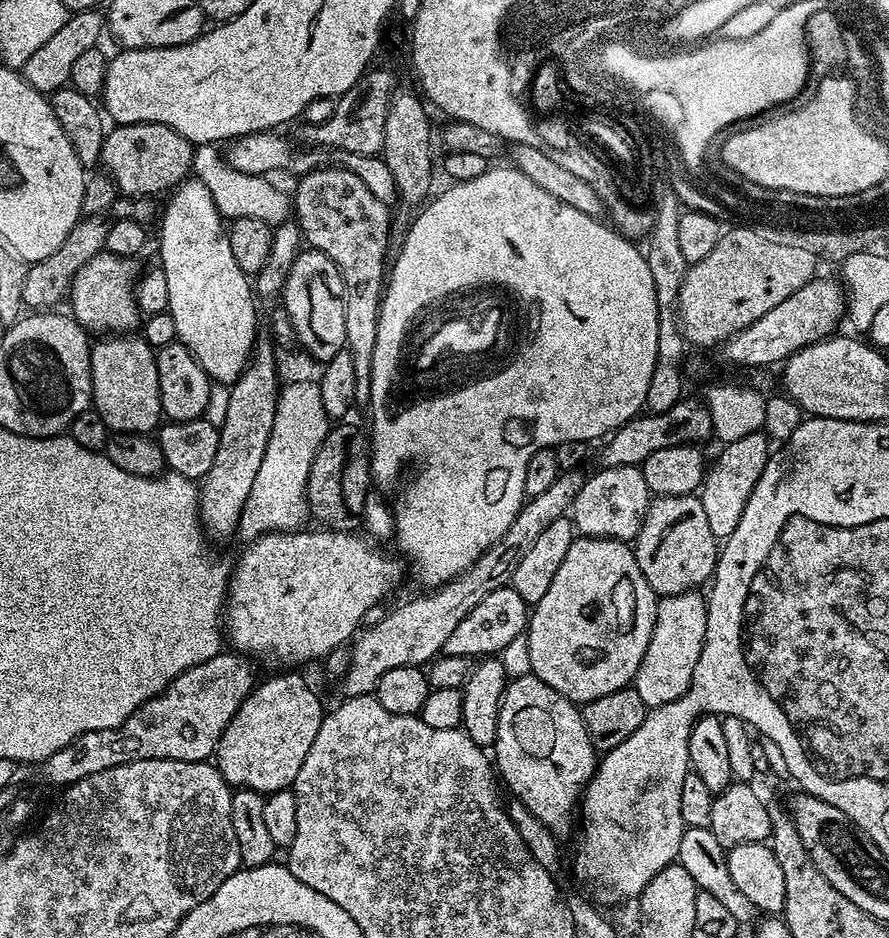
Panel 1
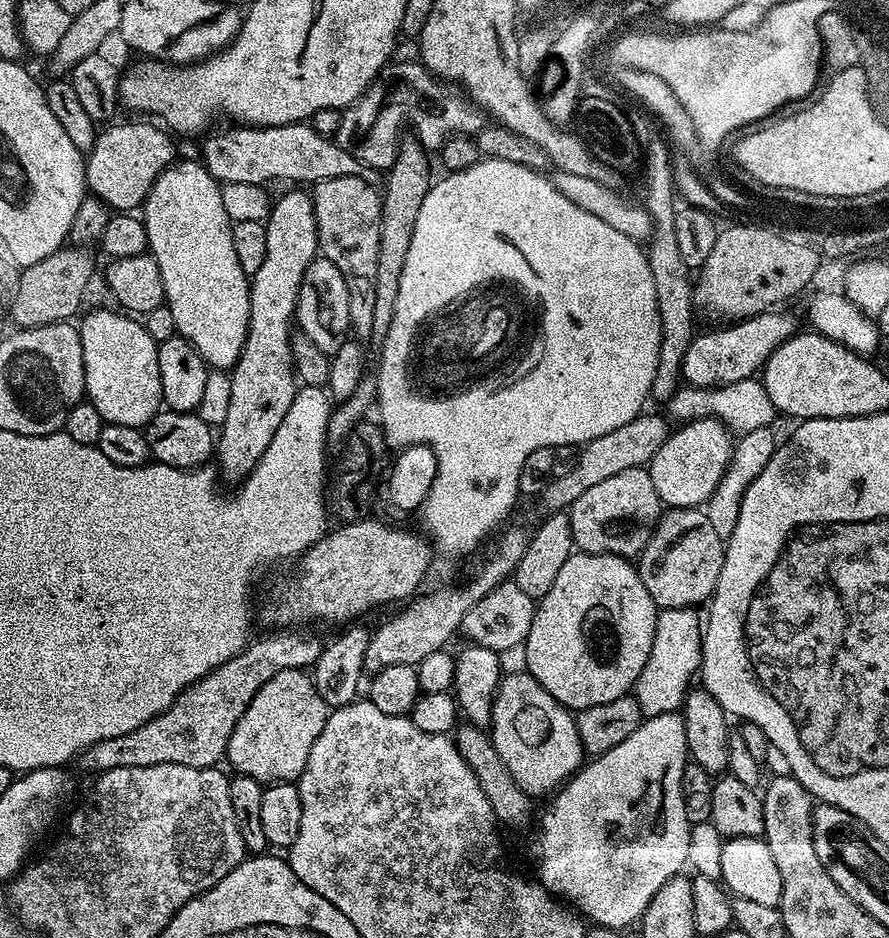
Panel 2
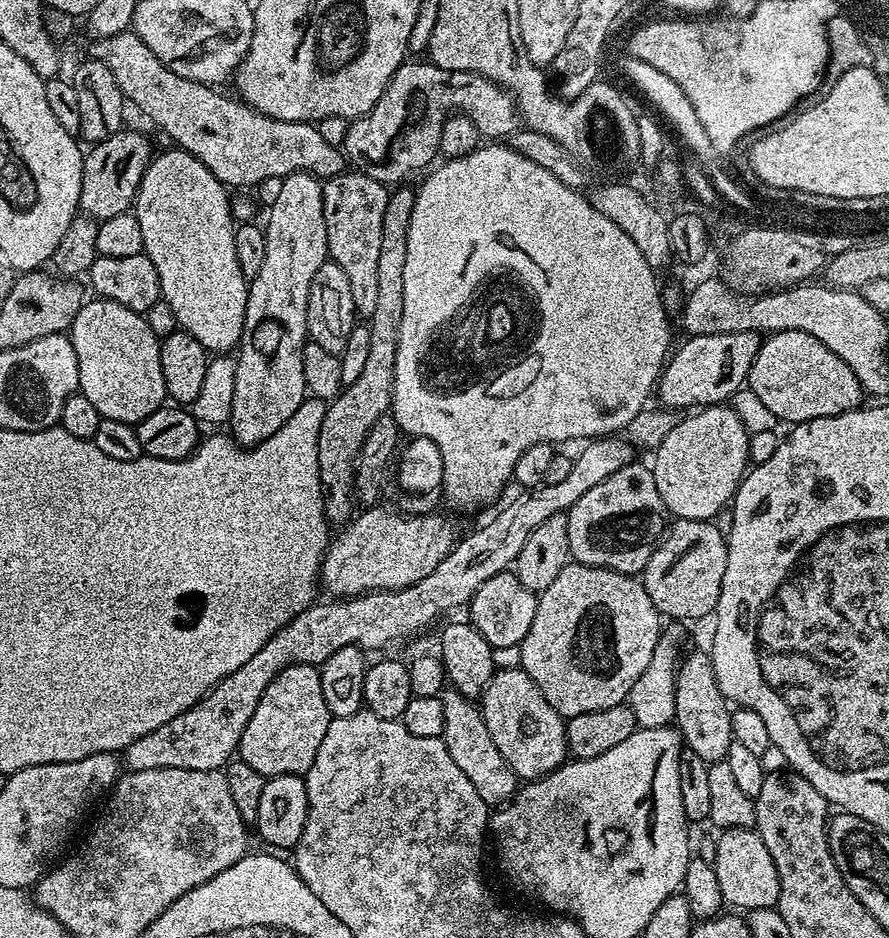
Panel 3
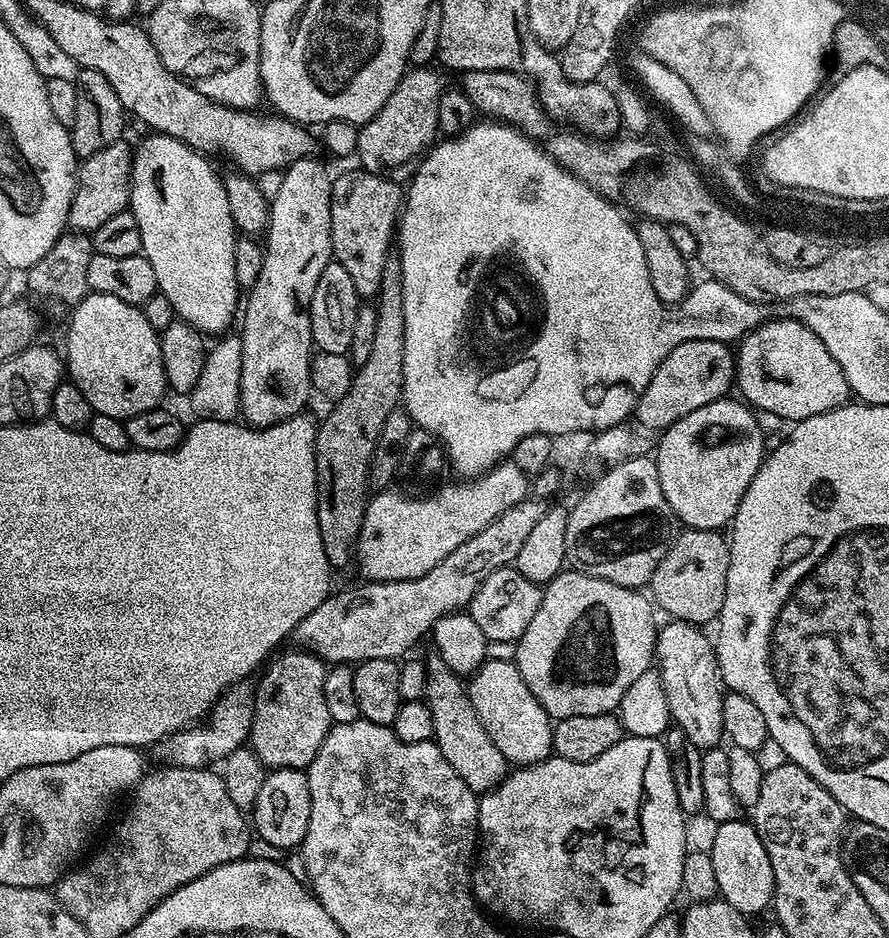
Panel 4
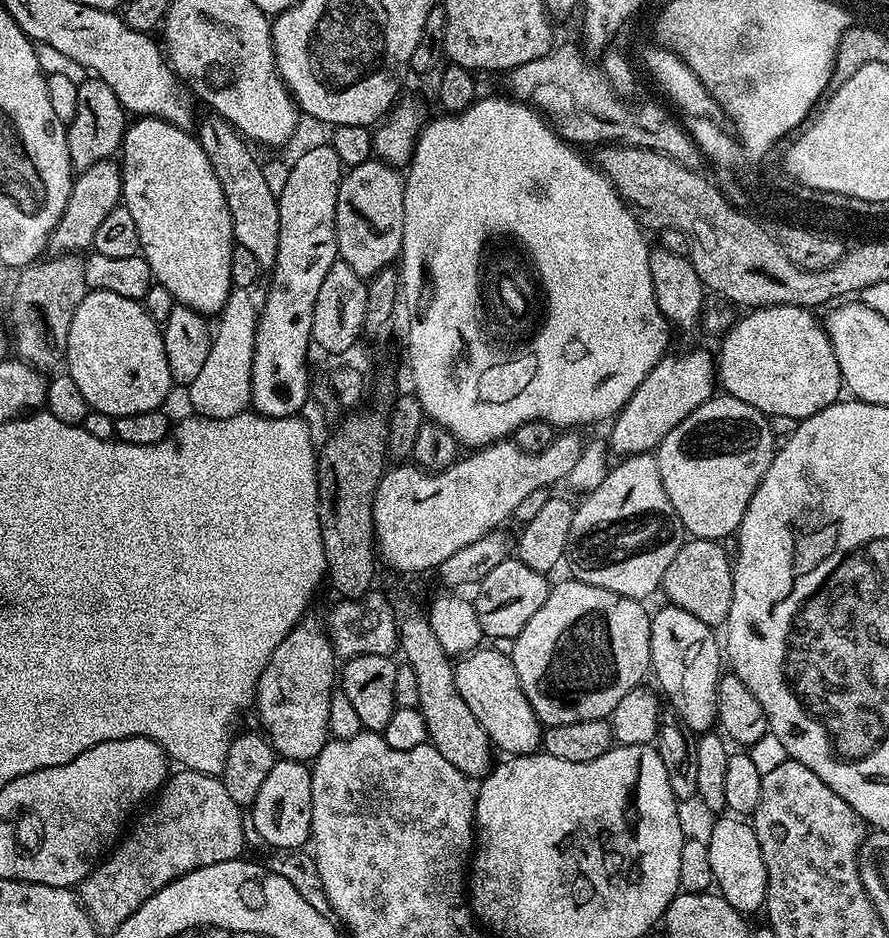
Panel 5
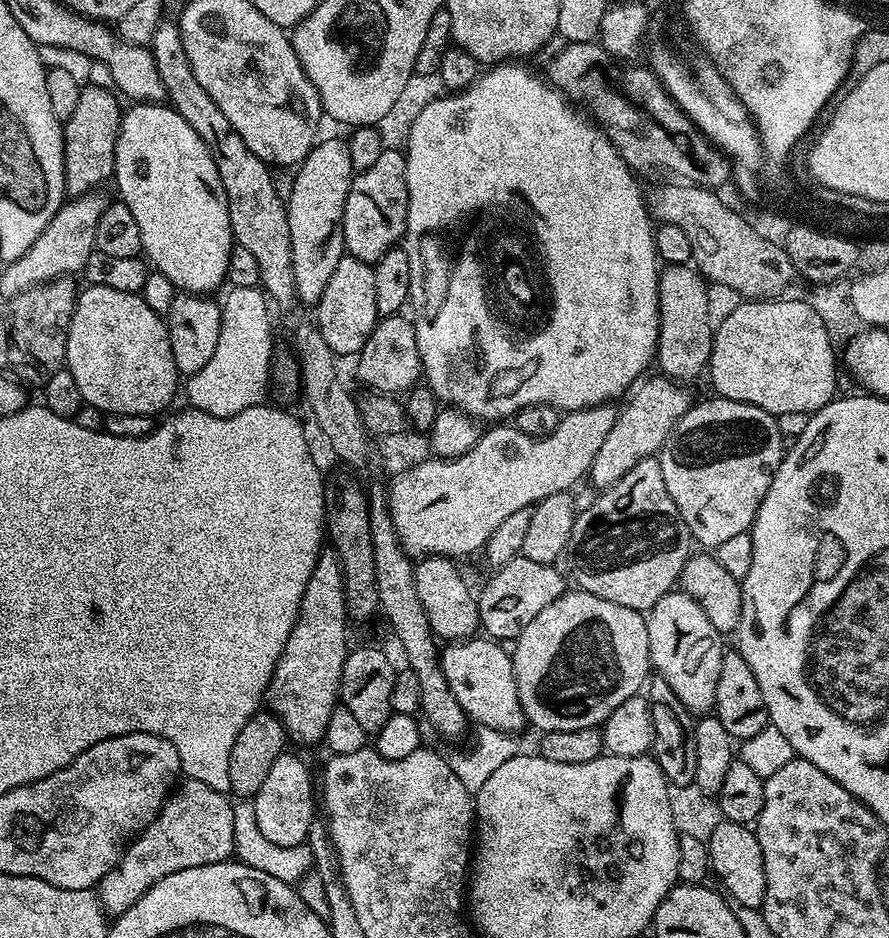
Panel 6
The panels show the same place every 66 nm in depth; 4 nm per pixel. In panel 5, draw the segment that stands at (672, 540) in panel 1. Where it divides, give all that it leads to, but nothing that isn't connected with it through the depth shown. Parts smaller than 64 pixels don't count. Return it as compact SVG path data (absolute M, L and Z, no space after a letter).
M685 539L684 545L678 550L678 554L674 554L674 562L670 562L670 566L666 566L662 585L663 595L668 595L667 603L671 607L681 608L694 614L694 618L698 618L698 622L706 622L706 626L710 626L713 630L719 629L719 624L720 627L727 625L730 614L730 598L734 598L733 561L730 559L729 553L728 556L724 553L724 546L718 540Z

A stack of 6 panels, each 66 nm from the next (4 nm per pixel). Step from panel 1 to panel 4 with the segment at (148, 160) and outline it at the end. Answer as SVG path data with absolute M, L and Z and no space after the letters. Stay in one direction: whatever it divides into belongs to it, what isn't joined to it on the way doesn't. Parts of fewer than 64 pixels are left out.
M118 139L110 146L98 150L98 154L83 157L76 178L76 193L70 202L68 228L73 232L91 234L114 214L129 207L132 195L132 153L133 145Z

